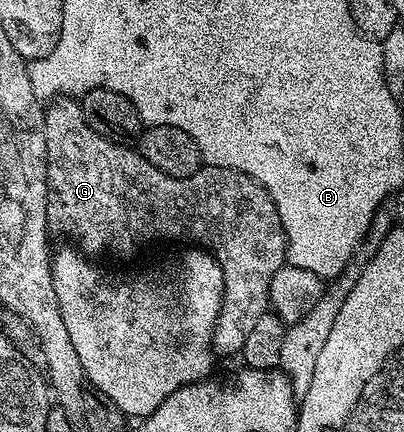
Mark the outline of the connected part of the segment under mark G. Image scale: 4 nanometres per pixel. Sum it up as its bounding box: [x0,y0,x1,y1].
[45,98,287,357]

